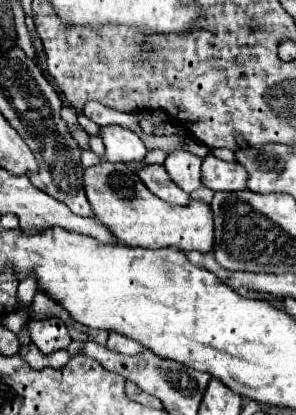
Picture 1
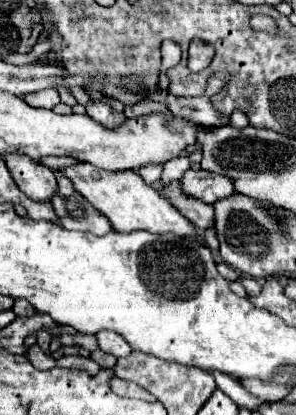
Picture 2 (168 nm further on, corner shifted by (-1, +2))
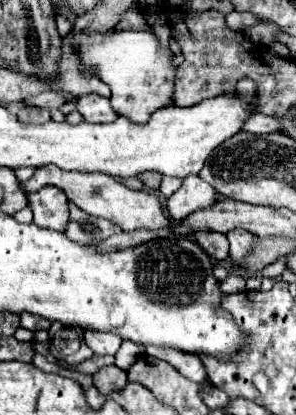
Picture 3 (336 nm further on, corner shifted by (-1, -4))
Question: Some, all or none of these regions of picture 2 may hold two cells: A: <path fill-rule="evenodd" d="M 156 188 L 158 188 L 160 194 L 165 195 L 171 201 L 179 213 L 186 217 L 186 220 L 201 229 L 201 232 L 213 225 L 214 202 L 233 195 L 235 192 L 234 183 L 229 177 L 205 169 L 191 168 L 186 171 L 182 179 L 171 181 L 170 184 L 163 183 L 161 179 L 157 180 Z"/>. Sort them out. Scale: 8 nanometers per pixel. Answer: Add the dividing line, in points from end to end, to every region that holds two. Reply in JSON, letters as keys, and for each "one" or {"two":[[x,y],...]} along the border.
{"A":{"two":[[179,180],[181,190],[184,193],[196,196],[200,200],[212,204]]}}

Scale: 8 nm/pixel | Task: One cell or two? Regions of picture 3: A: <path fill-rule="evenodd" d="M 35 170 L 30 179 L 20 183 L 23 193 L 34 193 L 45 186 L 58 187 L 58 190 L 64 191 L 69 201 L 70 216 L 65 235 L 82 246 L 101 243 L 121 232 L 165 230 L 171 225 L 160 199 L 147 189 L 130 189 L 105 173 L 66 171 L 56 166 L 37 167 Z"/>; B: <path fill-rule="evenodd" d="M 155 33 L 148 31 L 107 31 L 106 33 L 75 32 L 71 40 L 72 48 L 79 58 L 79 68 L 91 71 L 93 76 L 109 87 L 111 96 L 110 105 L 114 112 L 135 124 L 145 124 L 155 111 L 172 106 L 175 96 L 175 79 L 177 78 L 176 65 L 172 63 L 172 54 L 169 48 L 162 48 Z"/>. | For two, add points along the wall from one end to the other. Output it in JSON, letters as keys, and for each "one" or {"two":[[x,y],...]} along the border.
{"A":{"two":[[69,204],[72,203],[93,216],[105,218],[113,222],[121,231]]},"B":"one"}

